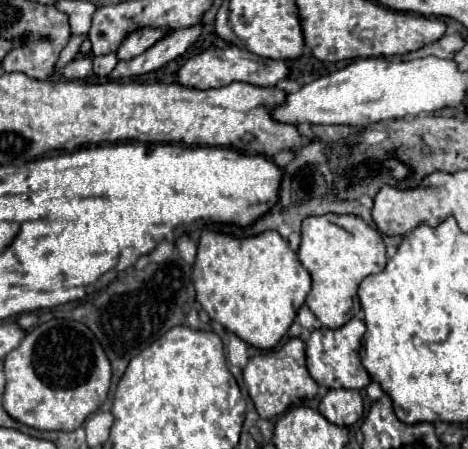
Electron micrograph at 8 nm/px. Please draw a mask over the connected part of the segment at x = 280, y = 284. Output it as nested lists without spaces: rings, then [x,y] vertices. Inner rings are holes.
[[[202,231],[192,271],[196,301],[212,321],[218,321],[244,343],[270,351],[286,335],[298,309],[310,293],[310,273],[304,271],[288,241],[276,231],[236,239],[230,235]]]

